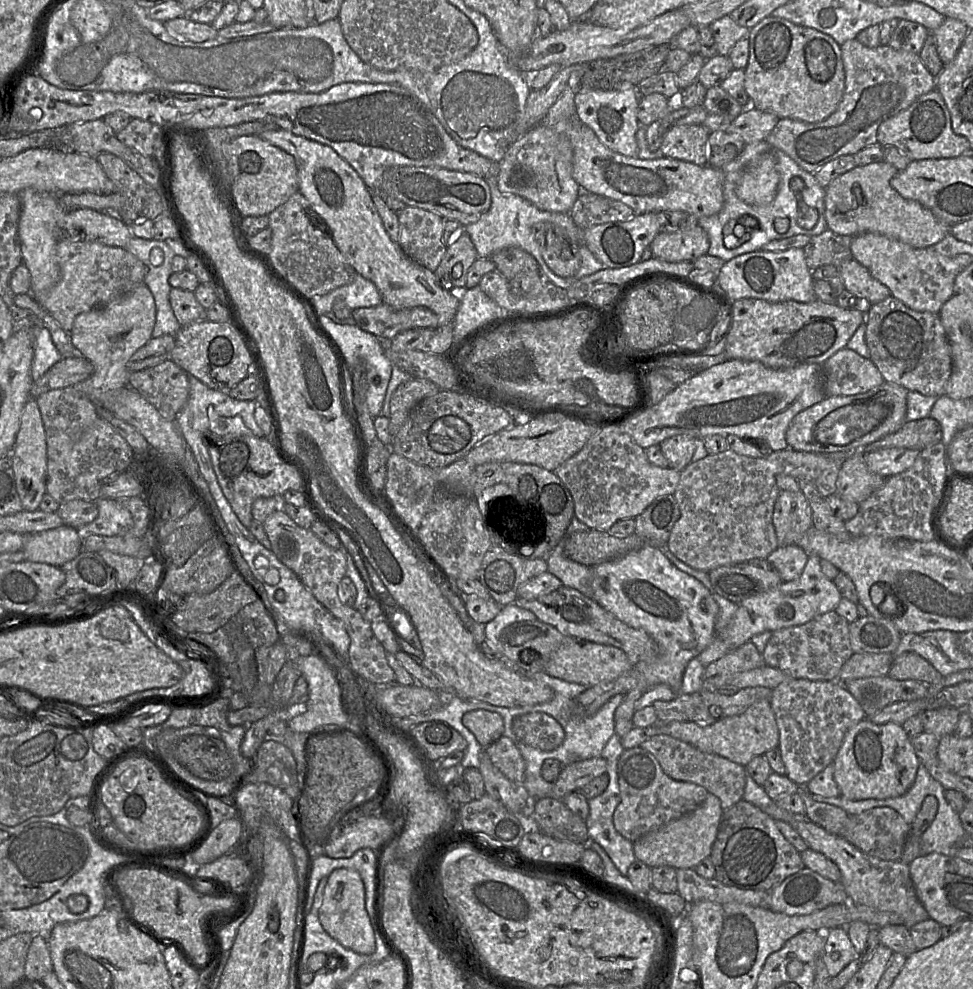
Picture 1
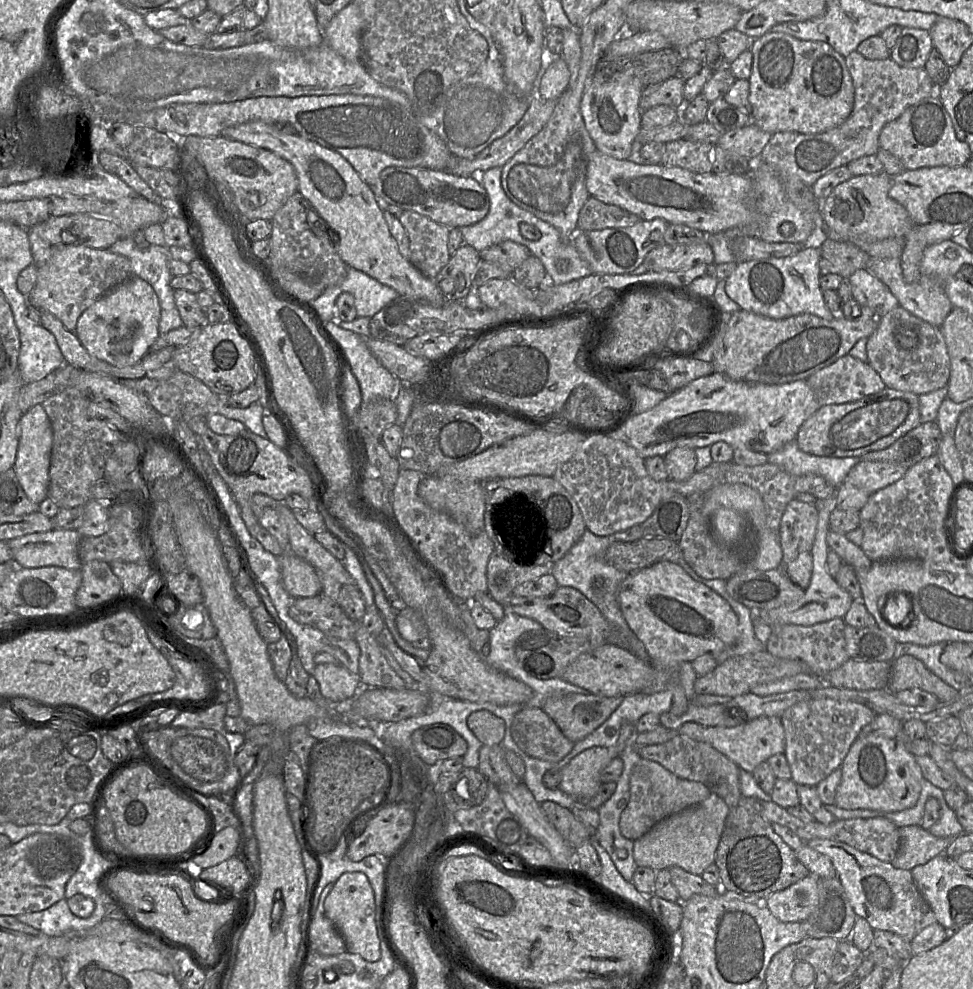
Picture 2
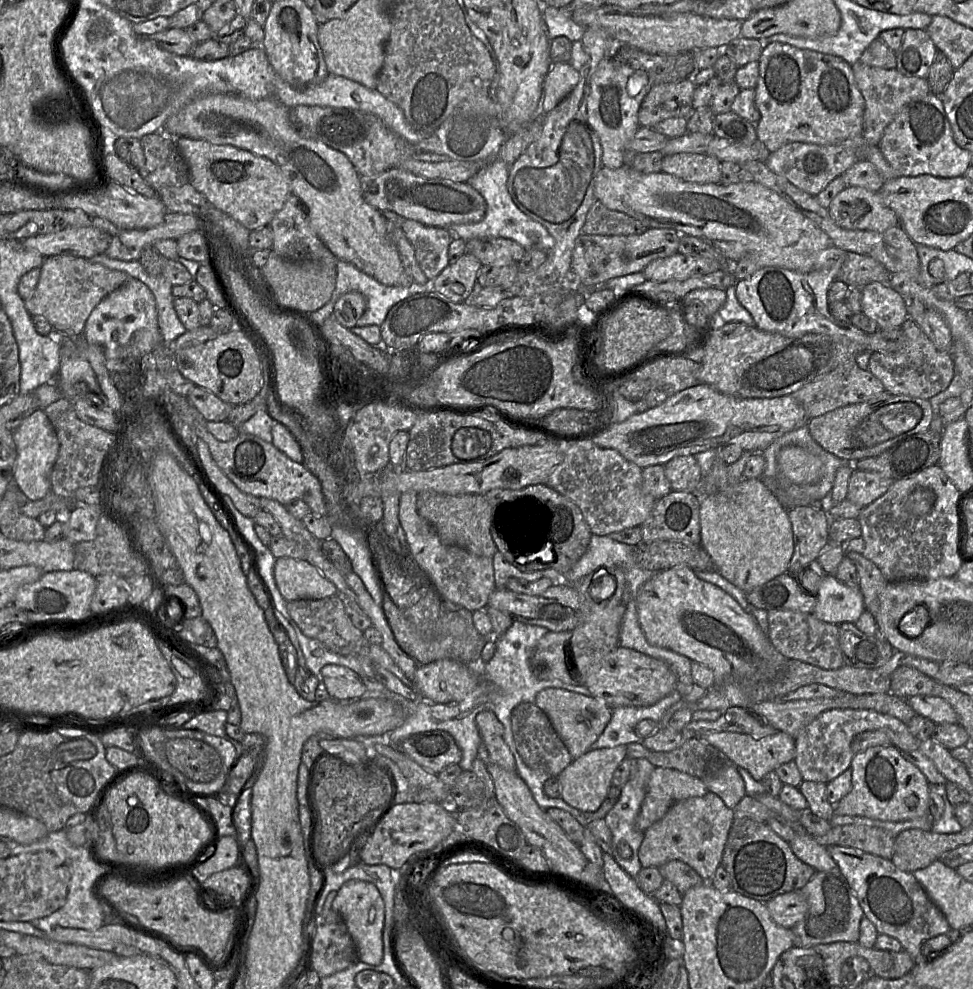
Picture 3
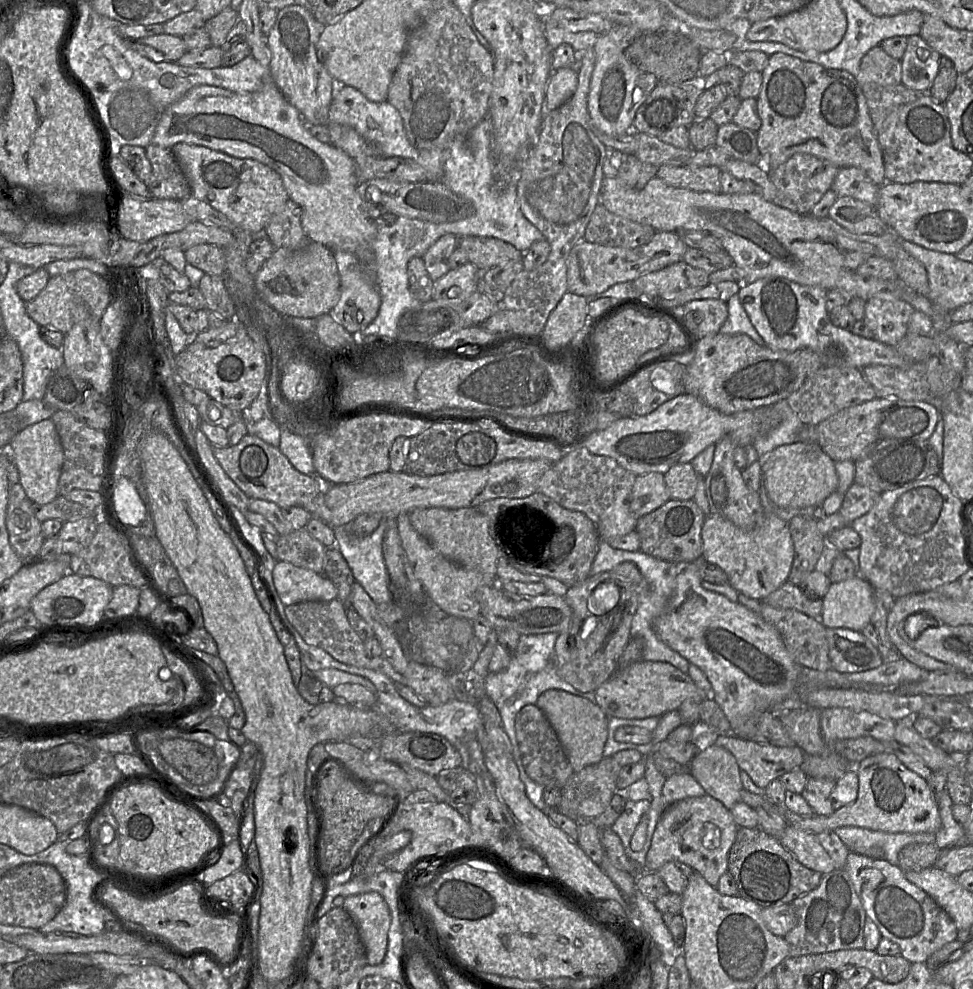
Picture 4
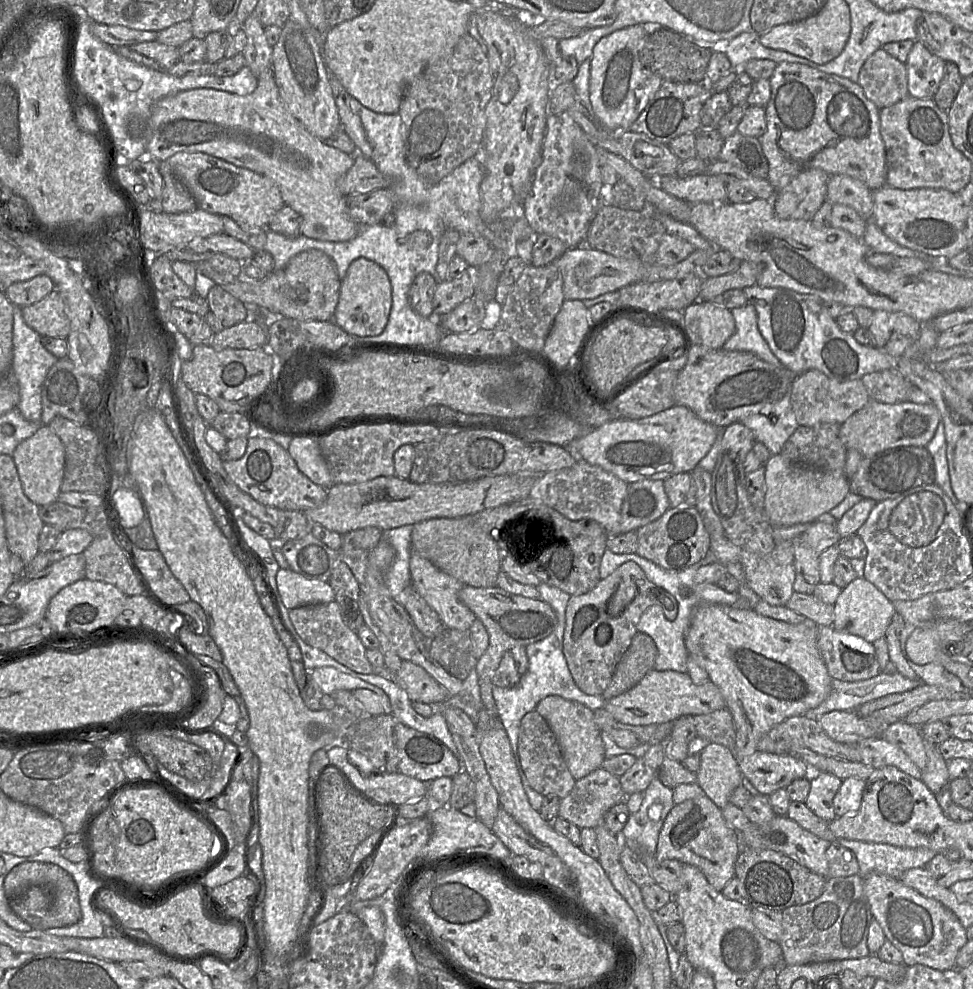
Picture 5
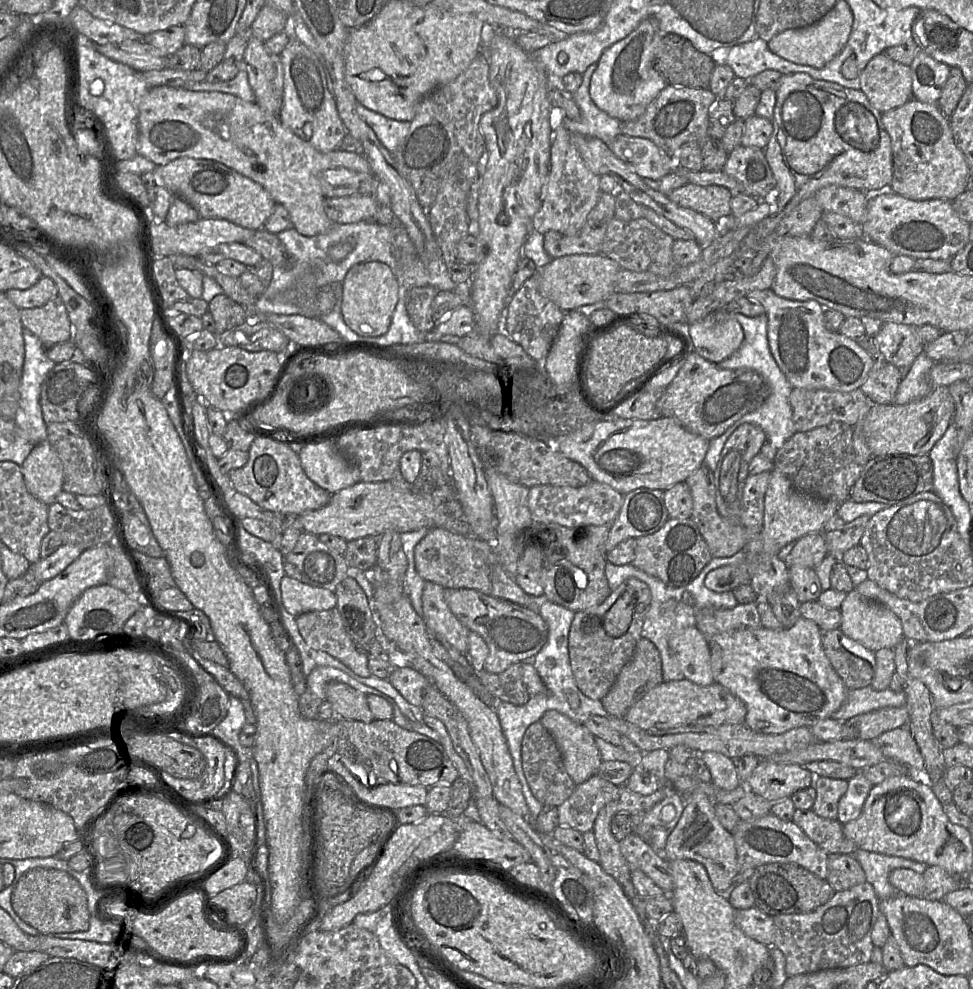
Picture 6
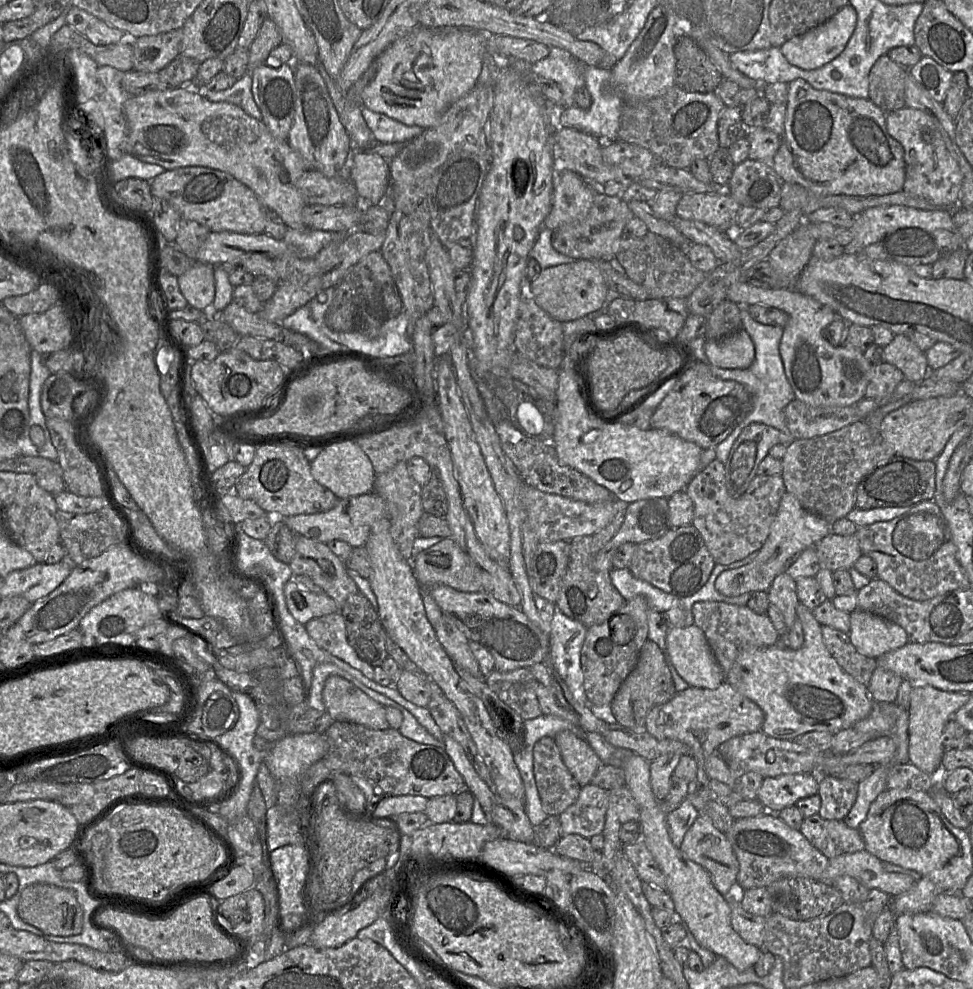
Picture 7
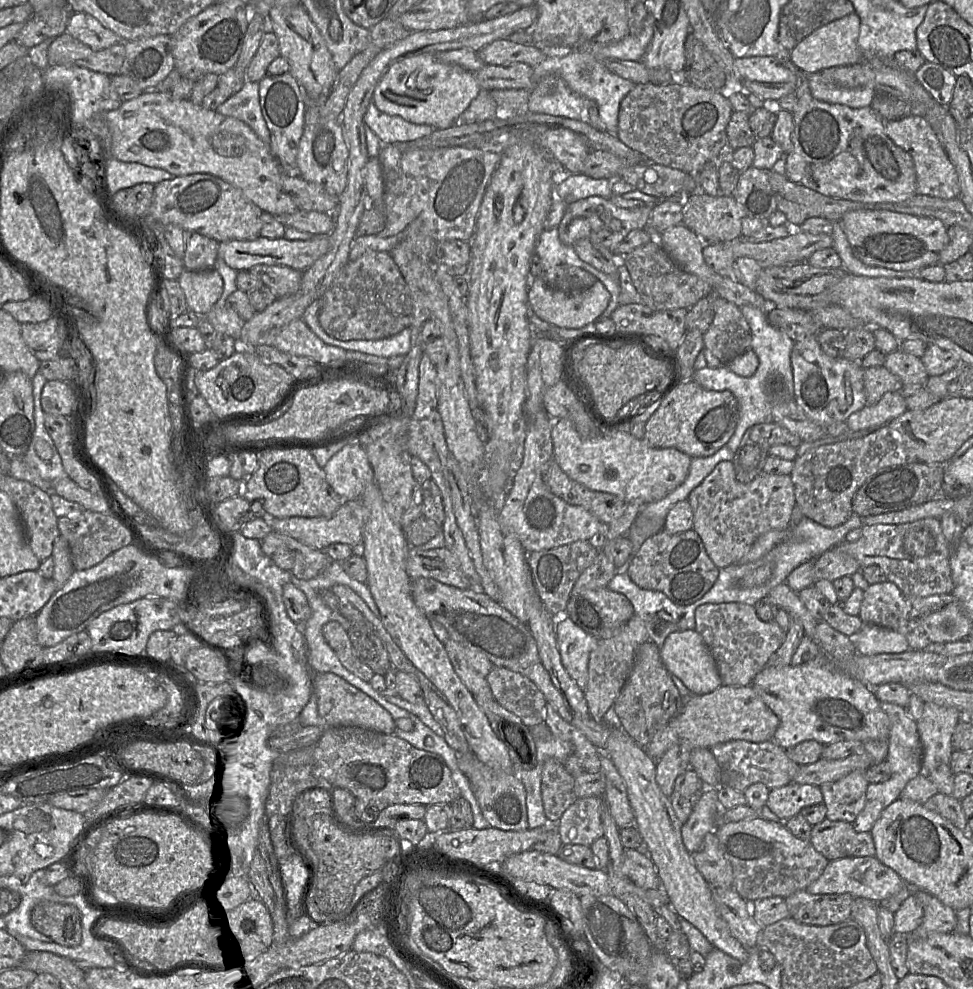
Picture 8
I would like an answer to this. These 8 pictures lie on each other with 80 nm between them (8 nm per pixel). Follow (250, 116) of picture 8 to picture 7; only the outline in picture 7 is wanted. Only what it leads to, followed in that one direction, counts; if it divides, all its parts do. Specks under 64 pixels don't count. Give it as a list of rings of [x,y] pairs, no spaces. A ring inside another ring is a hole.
[[[246,72],[230,88],[222,91],[203,93],[212,102],[228,102],[240,107],[246,114],[262,120],[261,112],[256,105],[252,94],[251,74]]]

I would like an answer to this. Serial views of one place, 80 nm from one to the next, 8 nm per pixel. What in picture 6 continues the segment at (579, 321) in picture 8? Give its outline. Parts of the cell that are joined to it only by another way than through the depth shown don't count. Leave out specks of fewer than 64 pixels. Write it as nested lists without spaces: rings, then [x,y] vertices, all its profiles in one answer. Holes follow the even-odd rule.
[[[573,254],[552,259],[550,263],[538,269],[539,291],[554,302],[562,311],[578,309],[607,299],[614,294],[614,276],[621,269],[613,259],[603,254]]]

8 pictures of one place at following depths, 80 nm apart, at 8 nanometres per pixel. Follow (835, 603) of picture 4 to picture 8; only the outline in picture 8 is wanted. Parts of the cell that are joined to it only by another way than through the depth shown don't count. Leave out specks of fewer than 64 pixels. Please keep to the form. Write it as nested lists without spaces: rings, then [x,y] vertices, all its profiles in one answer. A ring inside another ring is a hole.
[[[863,623],[862,628],[850,638],[858,654],[865,656],[902,653],[910,649],[904,635],[872,624]]]

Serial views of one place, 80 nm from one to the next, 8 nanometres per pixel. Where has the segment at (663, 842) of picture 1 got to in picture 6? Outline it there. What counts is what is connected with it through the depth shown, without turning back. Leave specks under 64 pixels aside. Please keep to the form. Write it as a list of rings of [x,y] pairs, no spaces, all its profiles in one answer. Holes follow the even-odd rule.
[[[696,787],[685,802],[683,813],[667,838],[663,853],[665,858],[689,859],[702,864],[718,893],[724,893],[732,885],[744,882],[739,875],[739,859],[732,832],[719,822],[715,813],[715,801],[702,787]]]

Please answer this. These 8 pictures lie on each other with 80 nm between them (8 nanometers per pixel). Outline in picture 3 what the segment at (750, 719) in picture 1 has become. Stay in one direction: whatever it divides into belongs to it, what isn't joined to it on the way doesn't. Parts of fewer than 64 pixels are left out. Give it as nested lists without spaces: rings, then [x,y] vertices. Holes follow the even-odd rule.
[[[711,730],[697,733],[695,737],[713,746],[717,753],[735,766],[745,769],[758,782],[761,782],[768,773],[774,772],[780,765],[792,762],[795,757],[794,739],[783,731],[776,731],[760,739],[736,732]]]

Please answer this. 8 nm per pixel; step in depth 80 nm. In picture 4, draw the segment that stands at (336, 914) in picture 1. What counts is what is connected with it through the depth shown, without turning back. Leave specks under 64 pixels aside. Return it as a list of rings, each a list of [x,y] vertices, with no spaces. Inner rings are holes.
[[[377,892],[348,896],[342,908],[354,921],[365,947],[367,963],[379,965],[384,960],[391,924],[389,907]]]

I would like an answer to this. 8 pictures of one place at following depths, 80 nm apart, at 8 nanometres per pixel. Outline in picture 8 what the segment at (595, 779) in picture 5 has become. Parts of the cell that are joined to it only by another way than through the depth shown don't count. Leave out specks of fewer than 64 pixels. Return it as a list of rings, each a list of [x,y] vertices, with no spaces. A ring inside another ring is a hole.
[[[602,796],[577,799],[556,823],[562,845],[578,844],[590,847],[604,834],[601,811]]]

